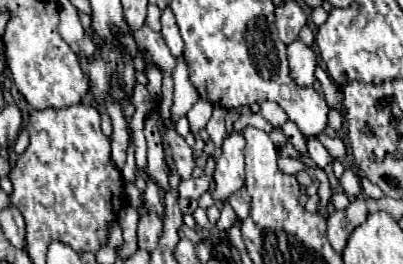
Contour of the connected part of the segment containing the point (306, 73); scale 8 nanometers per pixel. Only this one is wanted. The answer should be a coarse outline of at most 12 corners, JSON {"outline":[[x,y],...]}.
{"outline":[[302,41],[288,45],[290,77],[312,87],[316,57]]}

